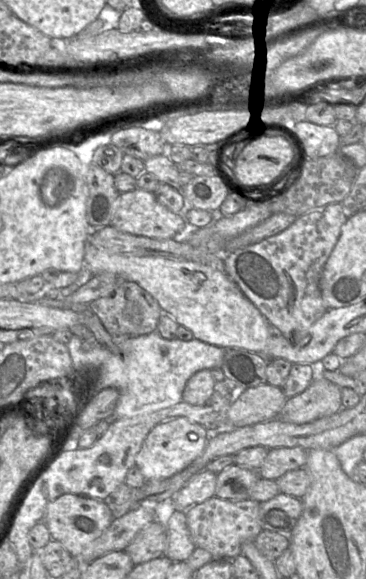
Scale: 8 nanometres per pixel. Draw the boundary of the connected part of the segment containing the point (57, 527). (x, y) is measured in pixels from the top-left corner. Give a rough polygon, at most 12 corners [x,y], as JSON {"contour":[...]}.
{"contour":[[64,494],[43,522],[74,557],[114,516],[105,500]]}

